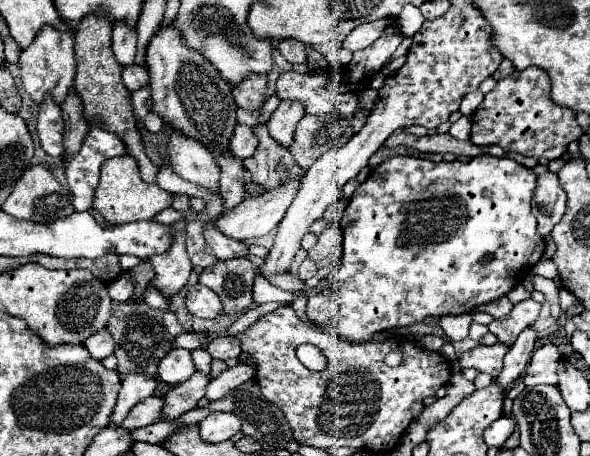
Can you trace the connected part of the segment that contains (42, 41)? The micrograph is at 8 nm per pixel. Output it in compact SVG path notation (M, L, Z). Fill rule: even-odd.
M43 25L43 29L37 33L33 43L25 47L25 51L19 57L21 67L21 81L23 89L31 95L35 103L41 103L45 95L53 95L57 103L63 103L67 91L73 87L73 75L75 75L75 51L73 51L73 27L67 31L61 31L53 25Z

